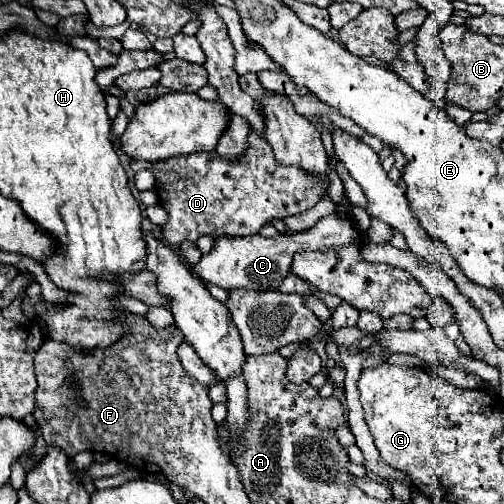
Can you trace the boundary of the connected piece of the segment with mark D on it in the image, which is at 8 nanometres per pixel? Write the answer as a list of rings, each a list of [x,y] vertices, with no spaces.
[[[249,128],[249,146],[239,158],[223,158],[213,152],[193,152],[187,156],[173,156],[151,164],[155,174],[155,192],[159,206],[169,214],[169,220],[161,226],[163,240],[169,246],[181,242],[197,242],[199,236],[253,236],[261,226],[273,218],[287,218],[301,214],[315,206],[327,192],[327,184],[319,184],[309,172],[301,172],[297,166],[279,166],[273,150],[263,136],[257,136]]]

